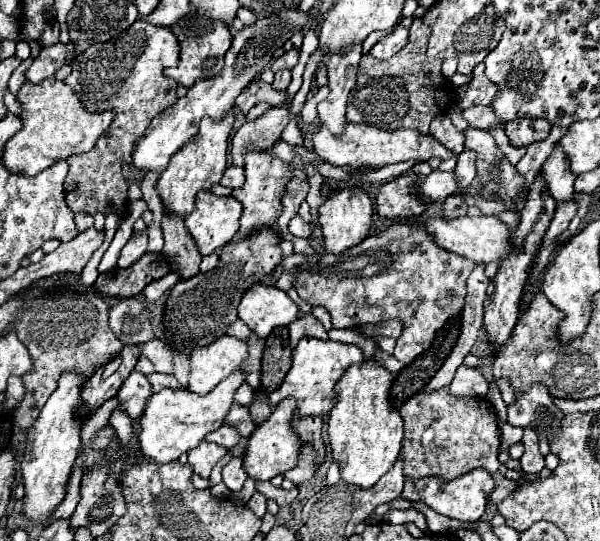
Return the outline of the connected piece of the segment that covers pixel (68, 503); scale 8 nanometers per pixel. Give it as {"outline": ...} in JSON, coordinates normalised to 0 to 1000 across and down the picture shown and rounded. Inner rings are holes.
{"outline":[[[123,861],[120,865],[120,880],[113,891],[113,906],[110,906],[110,921],[103,924],[103,935],[97,935],[97,943],[90,946],[90,961],[97,957],[117,957],[123,950],[123,939],[130,935],[133,924],[133,887],[137,887],[137,861]]]}

